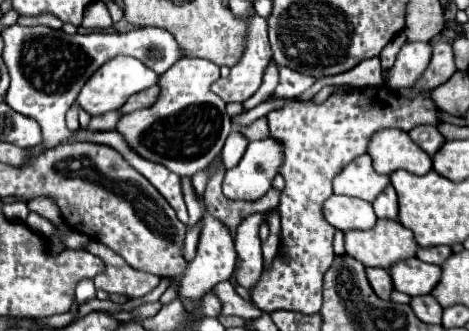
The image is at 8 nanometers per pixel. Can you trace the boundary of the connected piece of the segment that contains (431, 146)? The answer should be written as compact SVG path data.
M420 125L420 127L414 127L410 131L410 139L422 147L430 157L444 145L444 137L442 133L436 129L436 127L430 127L430 125Z

